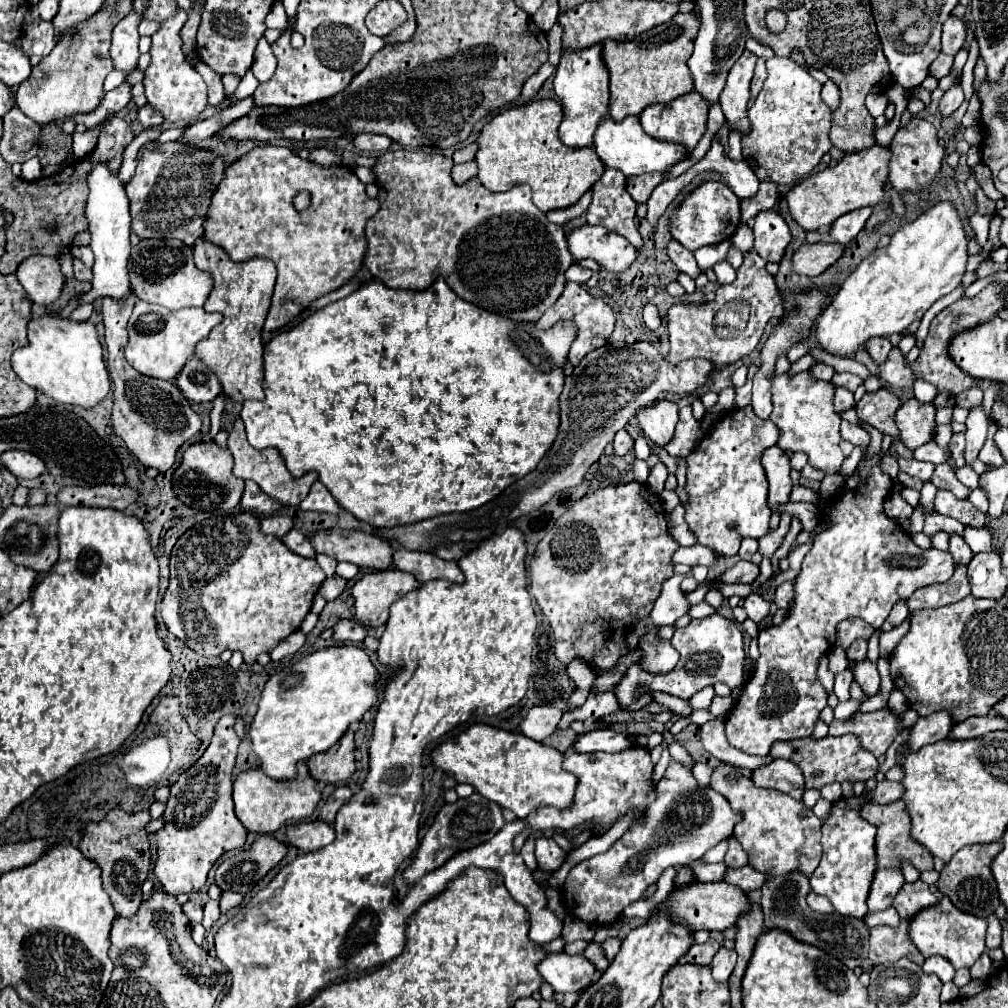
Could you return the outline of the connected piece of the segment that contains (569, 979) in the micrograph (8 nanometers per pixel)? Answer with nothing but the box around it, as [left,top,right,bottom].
[537,952,597,994]

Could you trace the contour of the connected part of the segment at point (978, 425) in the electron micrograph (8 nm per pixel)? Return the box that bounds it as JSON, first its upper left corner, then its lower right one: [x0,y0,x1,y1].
[965,406,989,466]

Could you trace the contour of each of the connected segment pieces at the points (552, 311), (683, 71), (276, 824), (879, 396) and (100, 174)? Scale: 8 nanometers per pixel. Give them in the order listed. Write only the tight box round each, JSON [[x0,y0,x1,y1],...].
[[537,282,615,366],[603,12,699,122],[233,762,321,834],[855,388,899,442],[78,164,131,306]]

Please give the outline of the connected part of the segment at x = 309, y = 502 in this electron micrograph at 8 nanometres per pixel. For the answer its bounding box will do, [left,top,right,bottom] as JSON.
[299,480,339,514]

